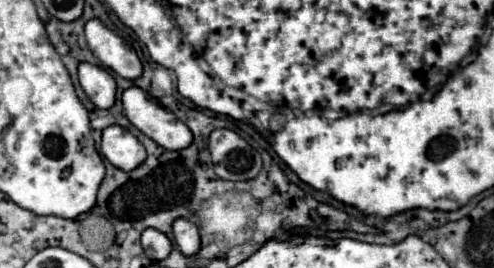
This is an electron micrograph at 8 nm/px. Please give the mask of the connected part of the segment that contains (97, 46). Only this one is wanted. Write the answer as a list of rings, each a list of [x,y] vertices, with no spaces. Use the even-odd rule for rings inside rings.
[[[100,19],[86,21],[84,35],[92,53],[102,61],[104,67],[110,67],[126,79],[136,79],[142,75],[142,65],[136,51],[126,45],[122,37],[110,31]]]

